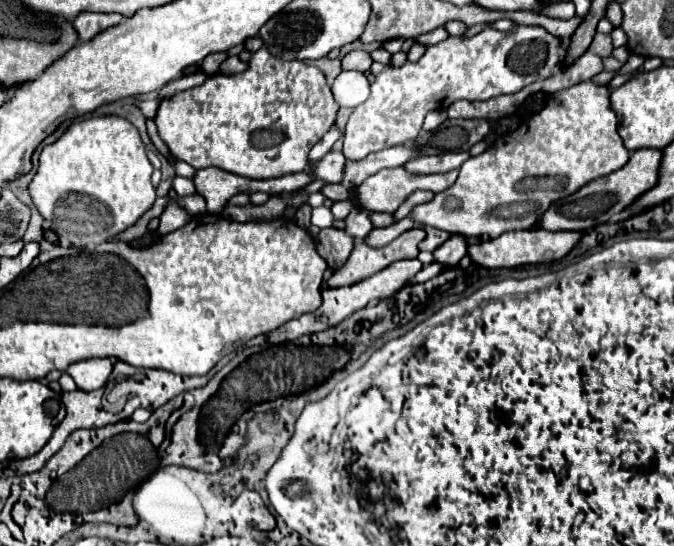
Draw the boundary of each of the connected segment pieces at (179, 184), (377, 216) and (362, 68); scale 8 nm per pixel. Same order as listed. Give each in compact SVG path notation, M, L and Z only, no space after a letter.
M175 176L173 180L173 190L177 192L177 196L187 196L187 194L193 194L195 192L195 186L189 178L183 178L183 176Z
M369 212L369 220L373 222L375 228L385 228L393 224L393 216L385 214L385 212Z
M357 50L357 52L349 52L347 56L341 58L341 68L343 70L359 70L359 72L367 72L369 66L373 64L371 56L363 50Z

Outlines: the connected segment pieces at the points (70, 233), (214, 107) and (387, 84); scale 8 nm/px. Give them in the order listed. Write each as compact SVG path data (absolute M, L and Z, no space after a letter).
M89 116L75 120L63 132L63 136L45 146L39 156L39 168L29 184L29 194L47 226L73 246L89 246L111 240L115 234L127 230L137 222L137 218L153 206L155 188L151 184L153 166L145 154L145 144L139 130L121 116Z
M259 48L245 72L213 74L201 86L161 100L155 124L171 154L195 170L217 166L267 180L303 172L309 150L331 128L339 104L325 74L299 60L285 62Z
M515 24L509 32L499 32L493 28L485 28L477 36L471 38L447 38L435 46L429 46L427 52L421 56L419 62L405 62L401 68L387 68L383 70L375 82L371 84L369 98L359 104L353 114L349 116L347 130L345 130L345 146L343 154L351 160L361 160L371 152L379 152L383 148L391 148L397 144L405 144L407 140L415 140L423 118L431 110L447 108L451 102L457 100L489 100L501 94L513 94L533 84L537 80L545 80L551 76L553 68L559 64L561 58L561 38L547 32L543 26L521 26Z

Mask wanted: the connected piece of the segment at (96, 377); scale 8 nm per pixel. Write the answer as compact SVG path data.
M89 358L75 362L67 368L67 374L73 376L79 390L97 390L101 388L113 372L113 364L109 358Z

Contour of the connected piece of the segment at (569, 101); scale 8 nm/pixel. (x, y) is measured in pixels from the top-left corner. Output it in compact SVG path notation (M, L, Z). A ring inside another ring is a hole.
M587 80L571 86L569 90L553 94L545 108L527 118L519 130L497 138L483 154L471 156L467 162L463 162L457 182L451 188L435 194L431 202L415 206L409 218L449 234L465 234L467 238L485 234L495 238L509 230L527 230L537 224L539 216L549 208L551 202L573 194L595 178L619 170L627 160L629 152L617 134L617 118L609 106L609 88L595 86L591 80Z

